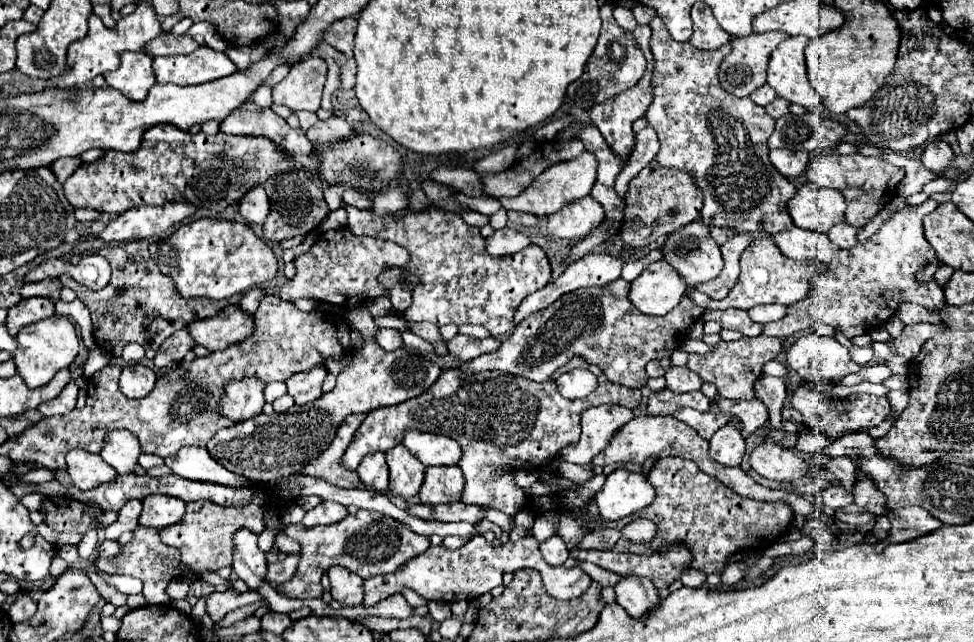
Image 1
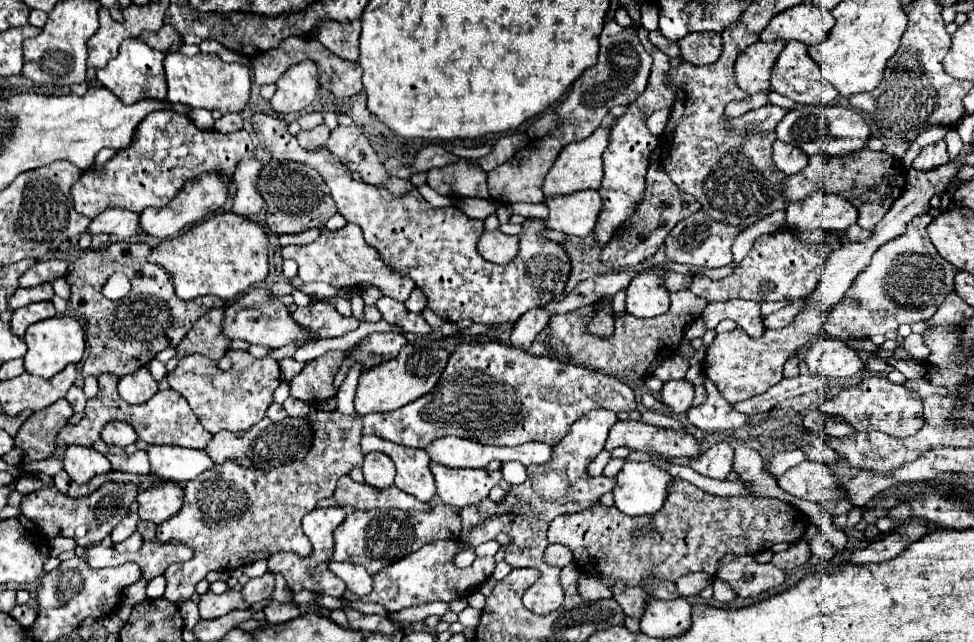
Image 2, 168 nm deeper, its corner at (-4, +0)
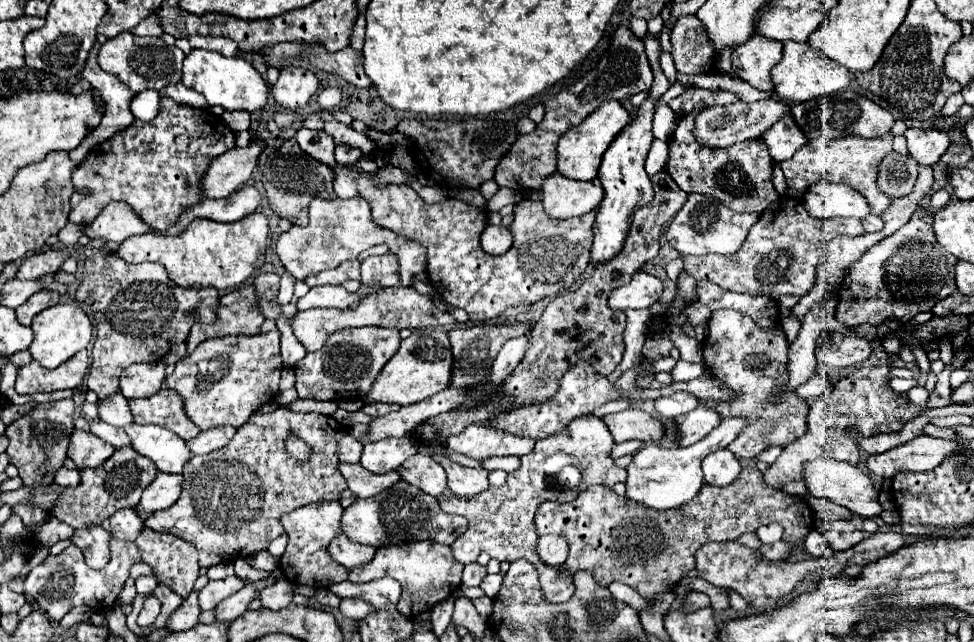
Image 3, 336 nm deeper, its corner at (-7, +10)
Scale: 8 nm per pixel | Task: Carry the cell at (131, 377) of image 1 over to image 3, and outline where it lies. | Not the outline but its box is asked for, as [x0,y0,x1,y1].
[120,362,164,400]

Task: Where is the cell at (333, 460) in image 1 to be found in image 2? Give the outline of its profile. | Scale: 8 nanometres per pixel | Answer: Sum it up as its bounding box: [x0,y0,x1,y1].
[157,410,364,606]

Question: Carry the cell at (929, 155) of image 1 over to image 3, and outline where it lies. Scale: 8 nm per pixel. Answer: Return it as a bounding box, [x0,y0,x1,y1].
[904,128,950,166]

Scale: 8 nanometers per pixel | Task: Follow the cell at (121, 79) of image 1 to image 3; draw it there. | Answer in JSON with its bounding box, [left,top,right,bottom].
[98,32,184,94]

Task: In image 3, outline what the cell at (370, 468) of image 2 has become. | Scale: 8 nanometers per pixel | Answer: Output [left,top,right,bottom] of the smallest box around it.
[360,436,418,474]

